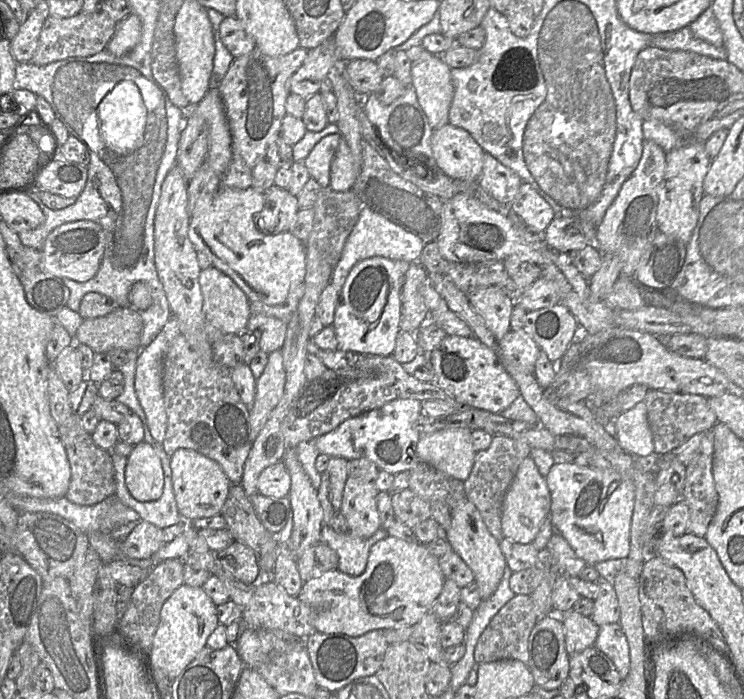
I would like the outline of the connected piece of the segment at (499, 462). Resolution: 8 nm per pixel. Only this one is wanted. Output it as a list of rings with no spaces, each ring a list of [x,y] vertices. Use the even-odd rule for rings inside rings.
[[[503,435],[493,436],[486,450],[475,454],[469,477],[464,481],[466,497],[475,505],[488,529],[498,540],[504,538],[501,525],[502,504],[522,461],[530,456],[531,447],[520,440]]]

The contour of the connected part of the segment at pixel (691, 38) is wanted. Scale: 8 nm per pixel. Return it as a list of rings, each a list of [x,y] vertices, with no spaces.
[[[689,27],[652,35],[654,35],[652,46],[664,50],[689,51],[713,59],[727,60],[727,53],[724,47],[716,47],[704,40],[696,38]]]

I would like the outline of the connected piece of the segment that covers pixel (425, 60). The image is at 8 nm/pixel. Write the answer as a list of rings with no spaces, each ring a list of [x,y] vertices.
[[[427,50],[421,57],[412,61],[411,86],[415,90],[418,102],[433,130],[449,123],[449,109],[454,96],[454,85],[451,79],[451,68],[442,60],[441,55],[434,55]]]

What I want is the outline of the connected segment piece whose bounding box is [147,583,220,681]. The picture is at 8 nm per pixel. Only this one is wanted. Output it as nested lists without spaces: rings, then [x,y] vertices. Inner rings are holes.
[[[184,583],[179,586],[162,605],[159,624],[147,652],[152,666],[173,681],[206,646],[207,638],[220,624],[216,608],[202,587]]]

